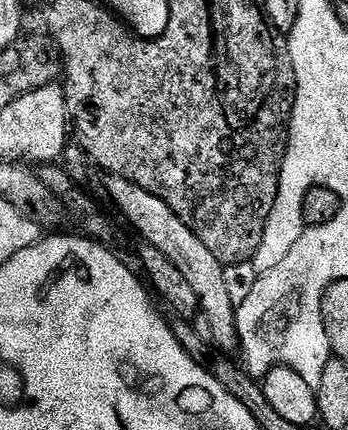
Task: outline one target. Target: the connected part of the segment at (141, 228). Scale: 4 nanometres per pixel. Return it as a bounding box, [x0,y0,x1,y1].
[104,175,240,353]

